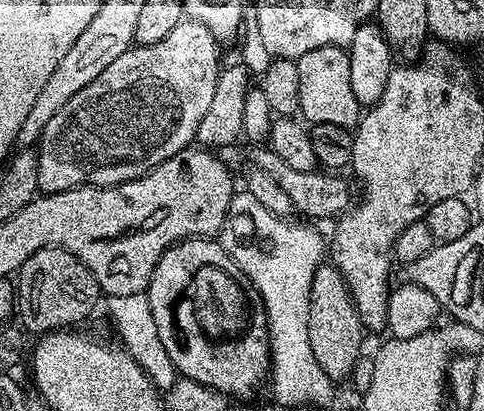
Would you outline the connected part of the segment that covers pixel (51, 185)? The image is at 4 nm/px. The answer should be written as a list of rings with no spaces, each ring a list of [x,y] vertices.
[[[184,19],[177,23],[177,27],[173,27],[173,31],[169,31],[169,35],[165,35],[165,39],[161,39],[161,43],[135,45],[125,50],[117,59],[113,59],[113,63],[109,63],[109,67],[105,67],[105,71],[101,71],[101,75],[93,79],[93,83],[89,83],[89,87],[81,87],[81,91],[77,91],[77,95],[73,95],[73,99],[69,99],[69,103],[65,103],[65,107],[61,107],[61,111],[57,111],[53,119],[49,119],[49,123],[45,123],[45,131],[41,131],[35,153],[40,190],[43,193],[64,193],[82,185],[120,185],[143,177],[161,163],[165,163],[165,159],[188,148],[195,141],[195,132],[197,127],[201,127],[201,119],[205,119],[205,111],[209,111],[209,106],[213,103],[213,91],[217,91],[217,79],[221,68],[219,49],[221,49],[220,44],[208,31],[206,25],[202,25],[199,21]]]

